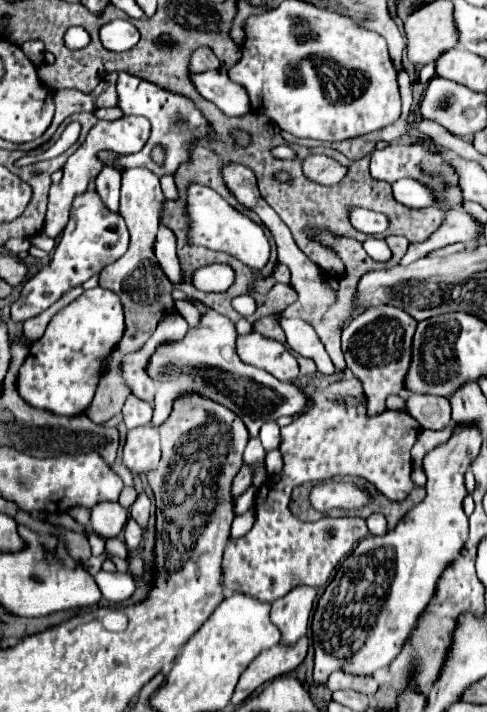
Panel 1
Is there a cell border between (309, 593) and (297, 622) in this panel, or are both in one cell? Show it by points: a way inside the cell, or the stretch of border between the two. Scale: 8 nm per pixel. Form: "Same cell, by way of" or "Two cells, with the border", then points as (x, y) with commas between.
Same cell, by way of (302, 608)

